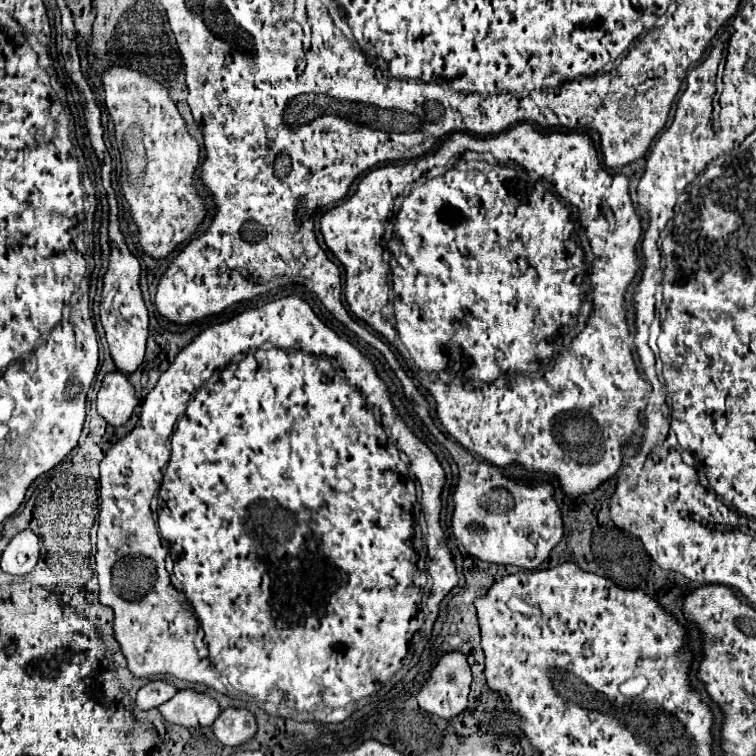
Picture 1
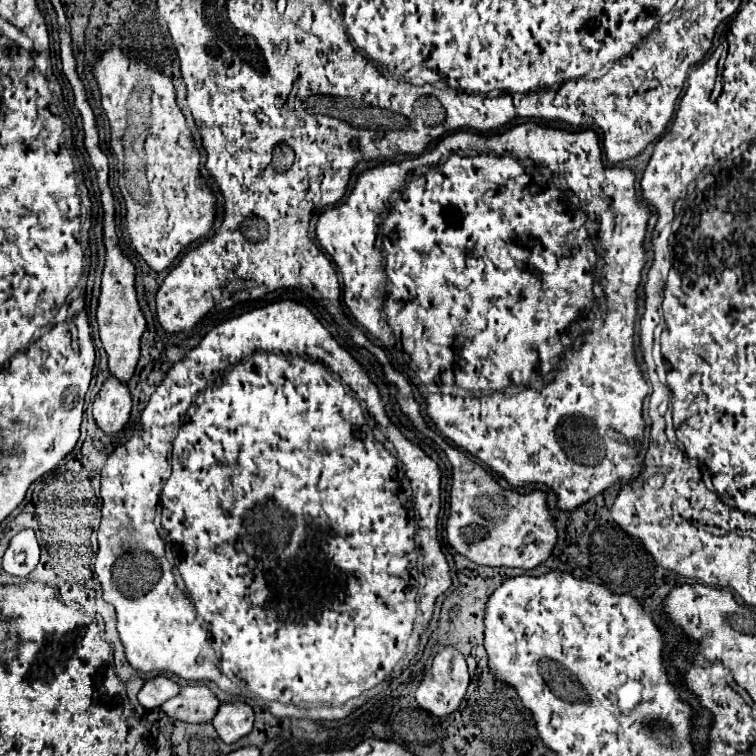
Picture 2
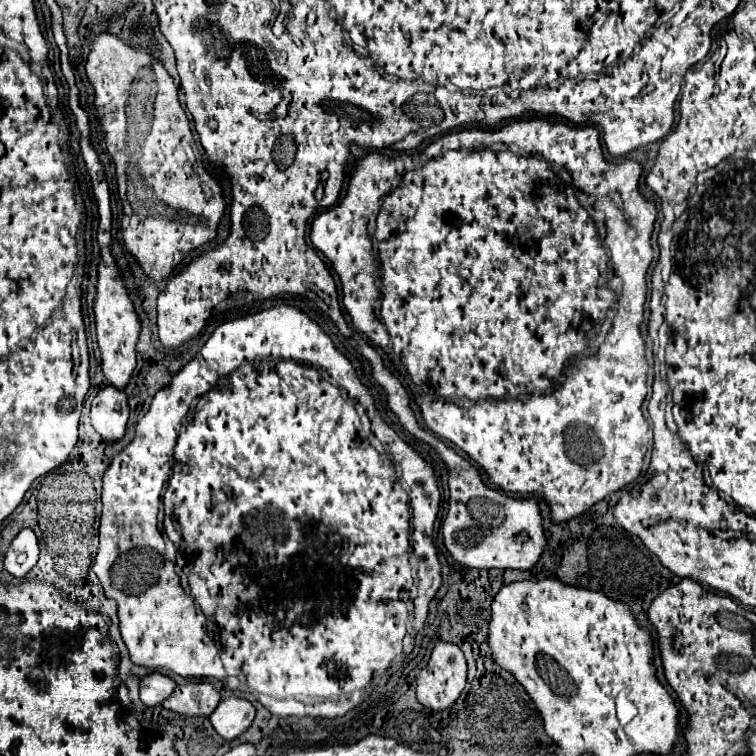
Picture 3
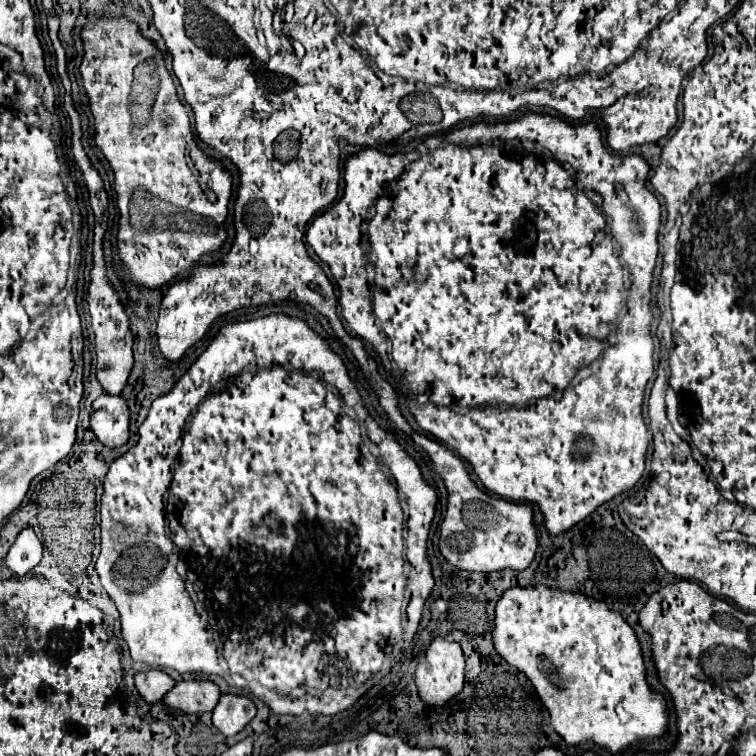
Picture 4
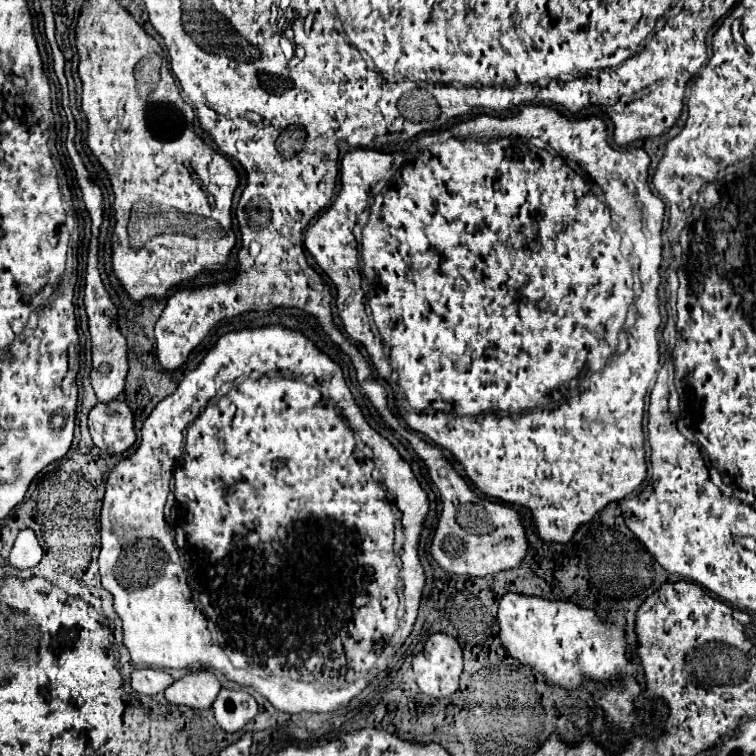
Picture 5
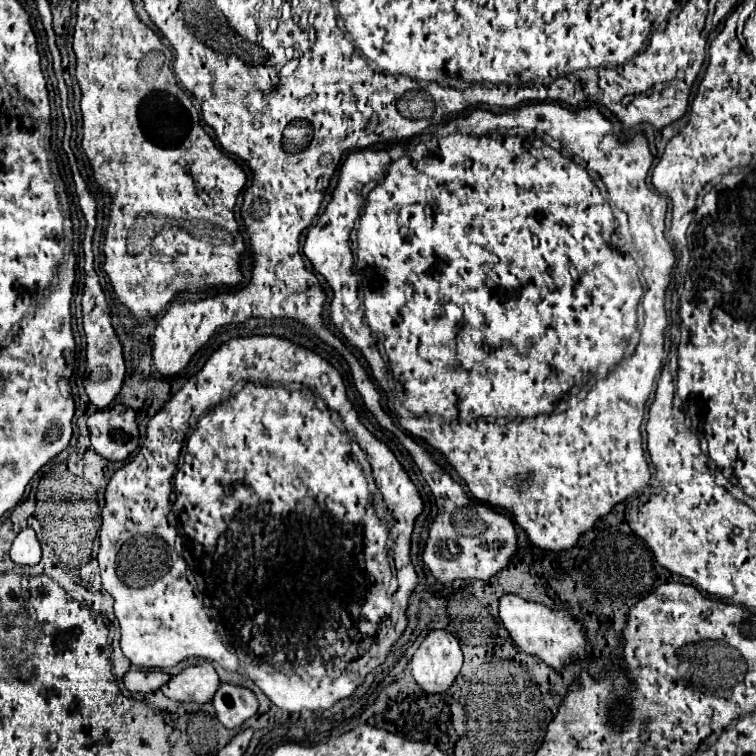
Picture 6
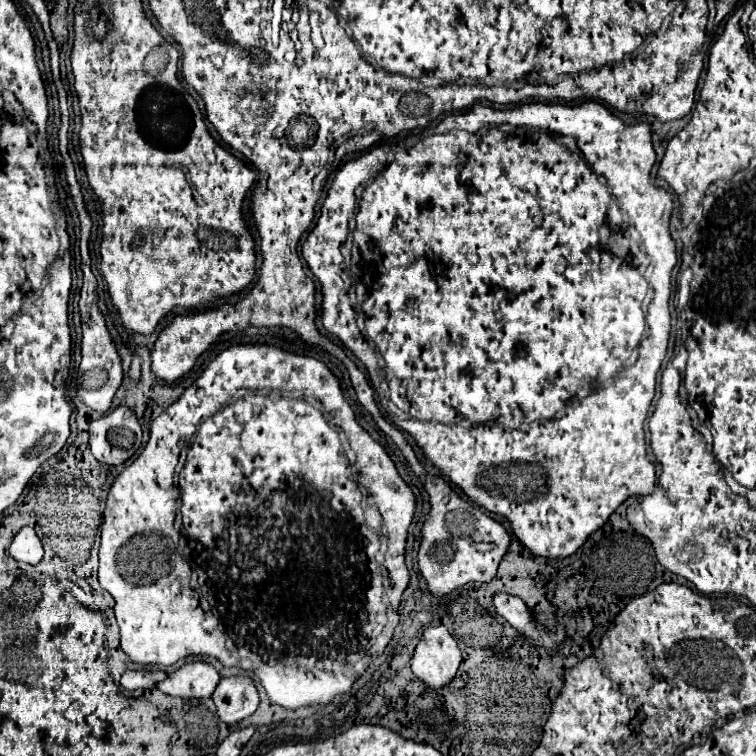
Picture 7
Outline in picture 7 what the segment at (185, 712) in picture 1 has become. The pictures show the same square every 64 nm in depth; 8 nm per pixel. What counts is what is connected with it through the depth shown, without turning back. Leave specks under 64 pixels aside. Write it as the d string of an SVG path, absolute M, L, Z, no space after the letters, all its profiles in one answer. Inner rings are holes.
M206 662L184 664L158 684L158 690L180 698L210 698L220 682L220 674Z

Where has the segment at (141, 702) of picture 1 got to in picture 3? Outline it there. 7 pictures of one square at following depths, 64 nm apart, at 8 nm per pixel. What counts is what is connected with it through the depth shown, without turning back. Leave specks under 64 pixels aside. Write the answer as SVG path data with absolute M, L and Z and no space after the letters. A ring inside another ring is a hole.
M152 672L140 682L140 700L150 708L160 706L168 696L172 696L174 688L176 688L176 682L172 678Z

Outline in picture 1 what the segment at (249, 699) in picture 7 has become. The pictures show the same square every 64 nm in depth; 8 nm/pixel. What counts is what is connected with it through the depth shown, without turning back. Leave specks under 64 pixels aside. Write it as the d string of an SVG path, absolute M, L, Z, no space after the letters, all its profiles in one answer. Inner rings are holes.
M228 708L212 724L214 736L224 746L240 746L256 734L256 720L246 708Z

